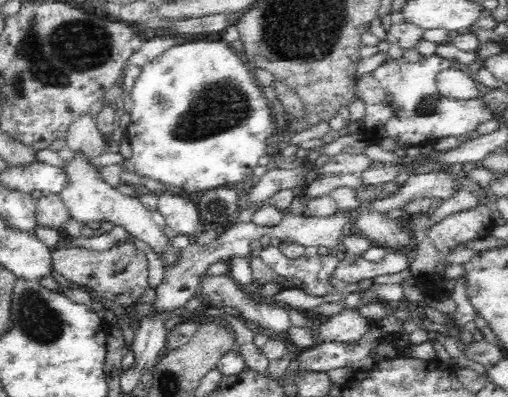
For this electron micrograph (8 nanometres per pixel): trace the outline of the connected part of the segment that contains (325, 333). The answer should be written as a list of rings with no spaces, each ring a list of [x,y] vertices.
[[[346,309],[340,315],[334,315],[330,321],[326,321],[320,327],[320,339],[322,341],[354,341],[362,333],[368,331],[370,319],[362,317],[358,309]]]

